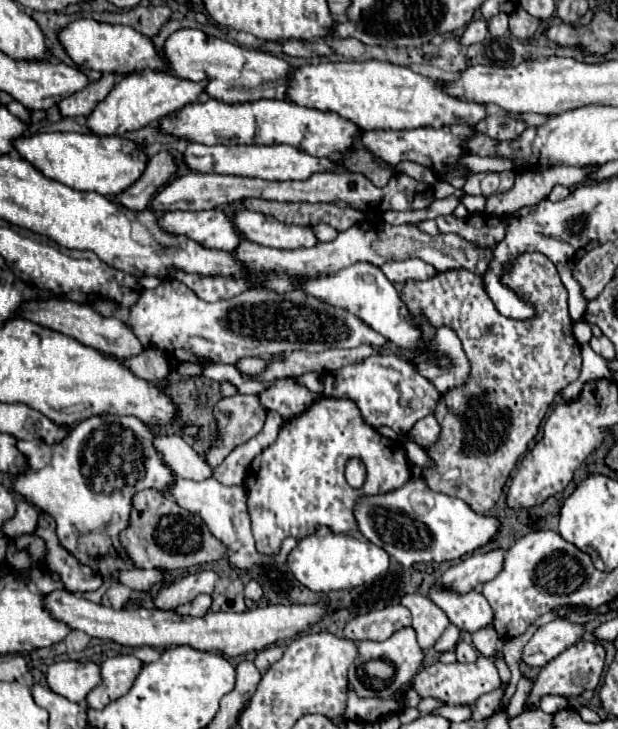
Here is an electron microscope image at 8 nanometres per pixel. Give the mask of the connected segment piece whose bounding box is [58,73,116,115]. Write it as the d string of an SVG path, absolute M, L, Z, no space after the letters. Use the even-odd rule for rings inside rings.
M104 73L98 81L88 83L84 89L64 97L60 101L62 115L90 115L90 111L112 91L116 83L116 73Z

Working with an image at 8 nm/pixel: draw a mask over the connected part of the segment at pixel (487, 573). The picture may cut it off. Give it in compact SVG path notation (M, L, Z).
M494 549L488 553L472 553L460 563L452 565L444 575L440 583L446 583L448 587L454 587L456 591L470 591L478 583L492 581L504 565L504 549Z

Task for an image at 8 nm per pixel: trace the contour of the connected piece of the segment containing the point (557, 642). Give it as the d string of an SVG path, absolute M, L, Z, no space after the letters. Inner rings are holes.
M558 617L538 627L538 631L524 647L522 661L530 667L544 667L548 661L566 651L570 645L580 641L584 631L586 631L584 623L572 623L568 619Z

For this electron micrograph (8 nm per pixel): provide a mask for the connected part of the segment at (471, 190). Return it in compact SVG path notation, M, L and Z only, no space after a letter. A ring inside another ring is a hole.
M476 173L476 175L470 175L462 187L462 191L466 195L480 195L480 181L484 179L486 173Z

